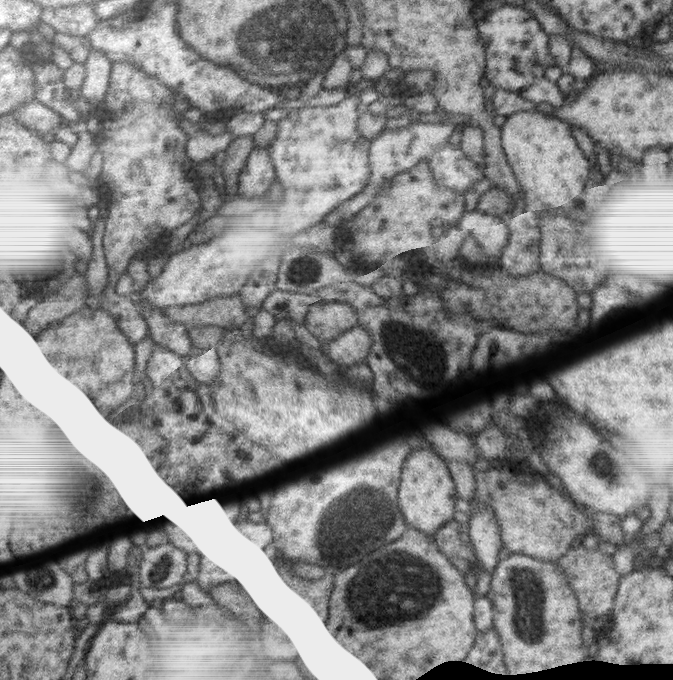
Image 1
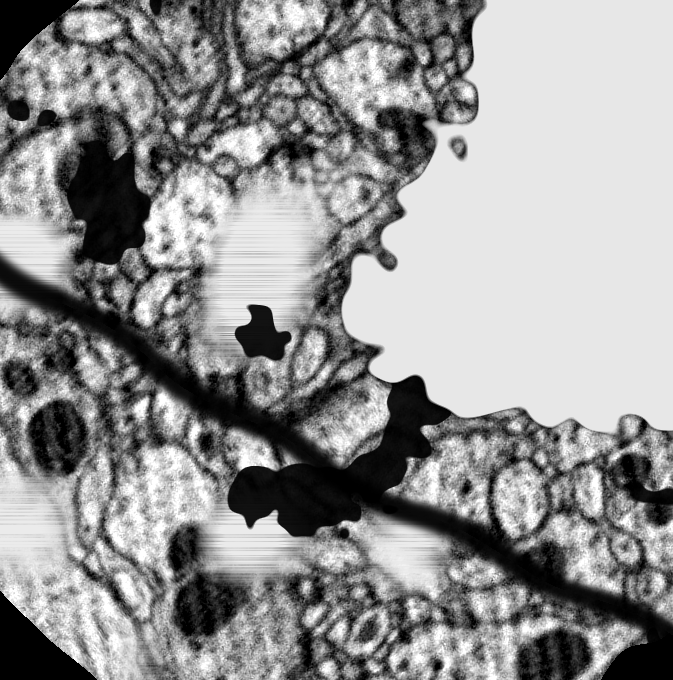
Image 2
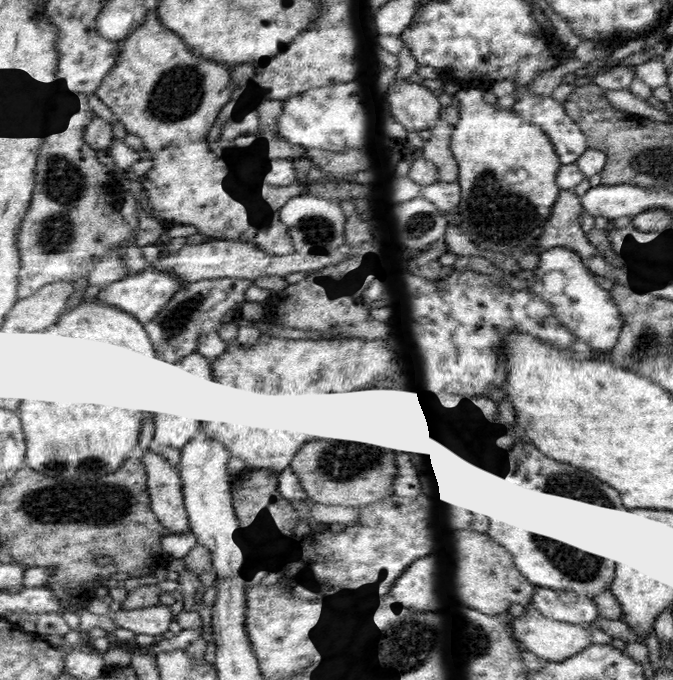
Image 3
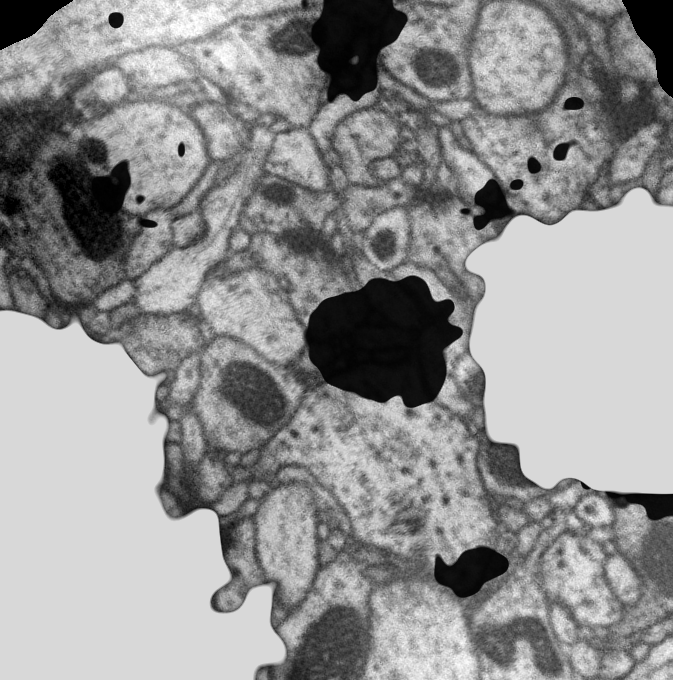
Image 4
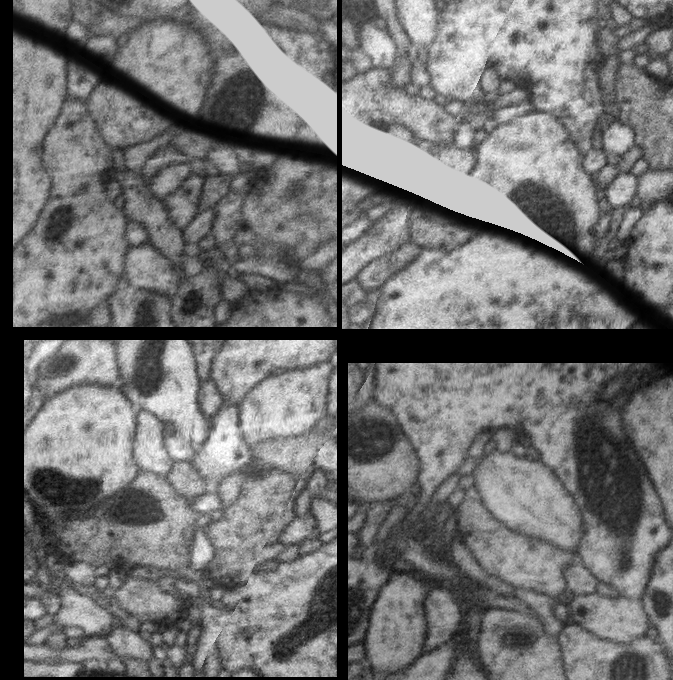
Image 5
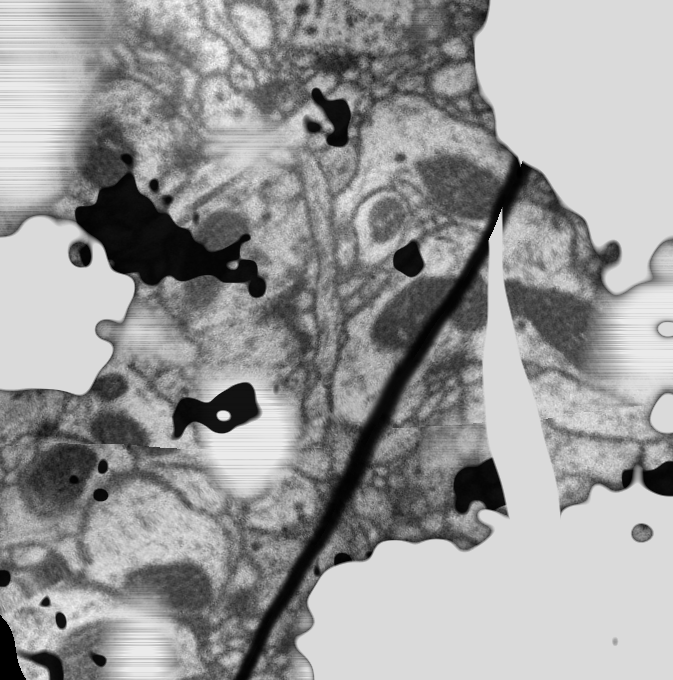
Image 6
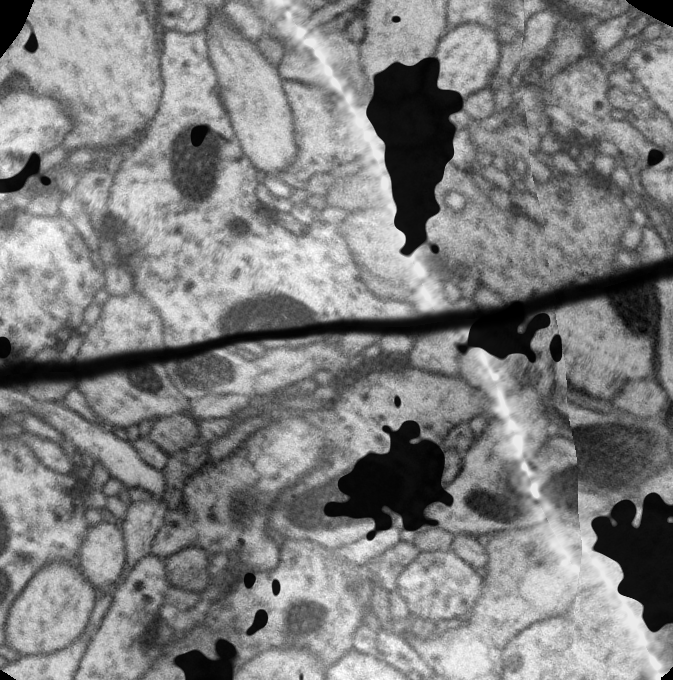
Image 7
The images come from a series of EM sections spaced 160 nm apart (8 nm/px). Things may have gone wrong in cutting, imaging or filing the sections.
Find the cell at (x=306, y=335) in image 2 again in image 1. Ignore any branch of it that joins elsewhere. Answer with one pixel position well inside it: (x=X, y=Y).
(x=351, y=347)

